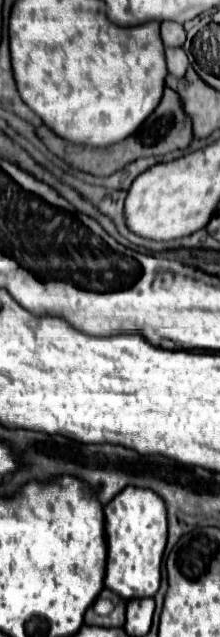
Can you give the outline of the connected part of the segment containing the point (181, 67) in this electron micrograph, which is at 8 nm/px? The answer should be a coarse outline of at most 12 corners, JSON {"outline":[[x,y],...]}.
{"outline":[[181,48],[165,50],[167,72],[185,74],[189,62]]}

